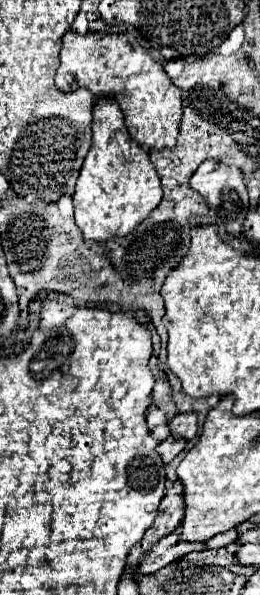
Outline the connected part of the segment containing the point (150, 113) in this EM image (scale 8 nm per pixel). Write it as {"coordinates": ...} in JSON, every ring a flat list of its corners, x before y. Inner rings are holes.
{"coordinates":[[67,30,61,48,61,66,55,74,59,90,71,92,87,88,95,96,113,94,125,114,125,126,135,142,143,148,173,148,181,124,181,90,171,82,163,64,147,54,147,50,131,34,87,32,75,34]]}

